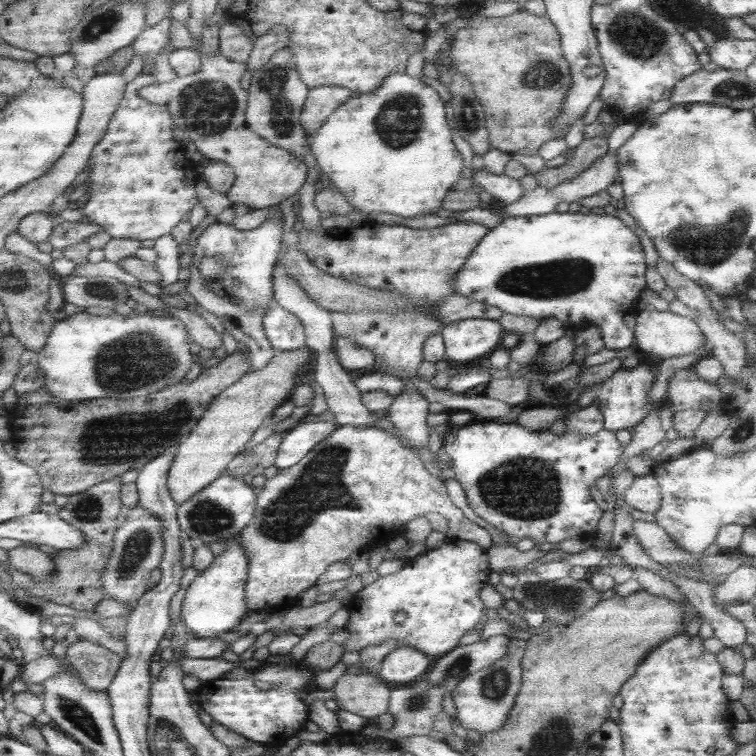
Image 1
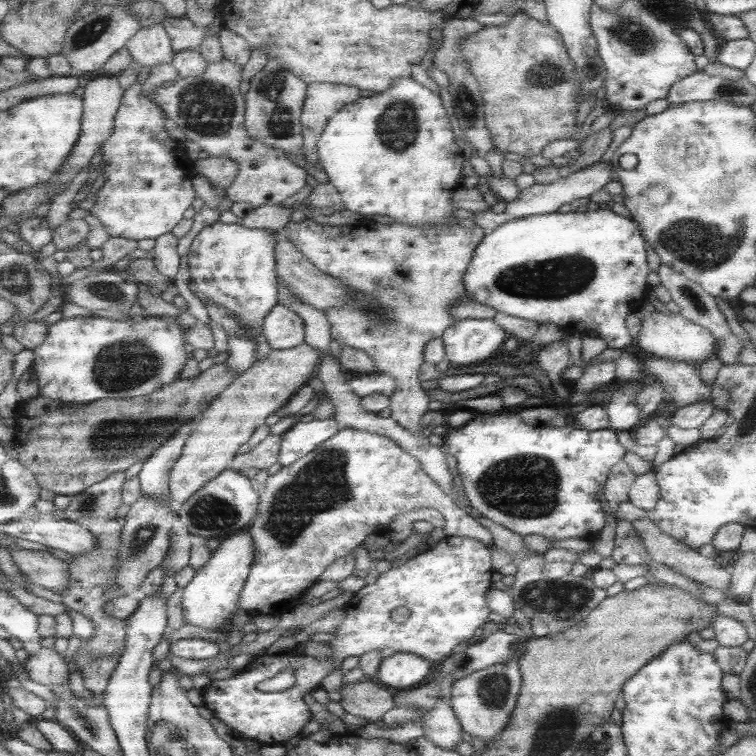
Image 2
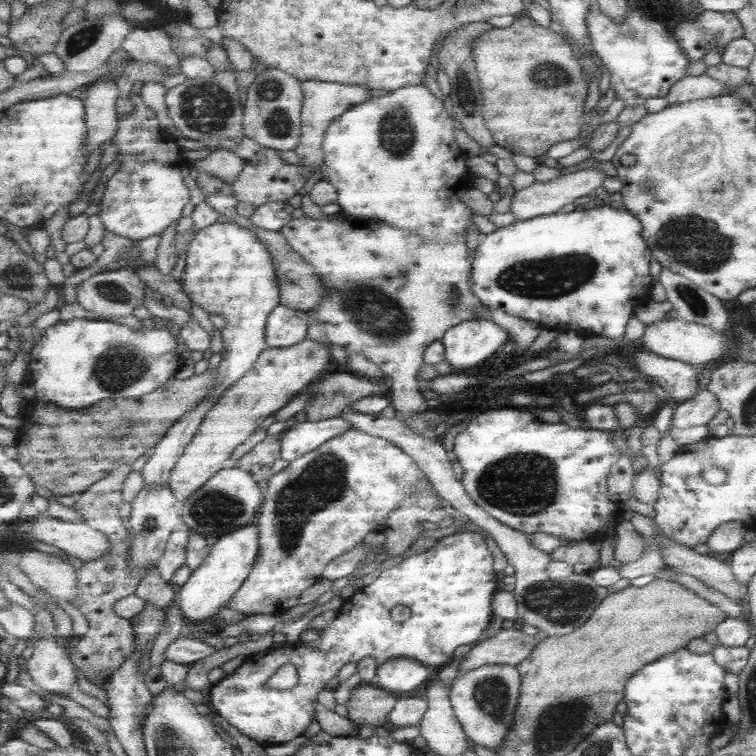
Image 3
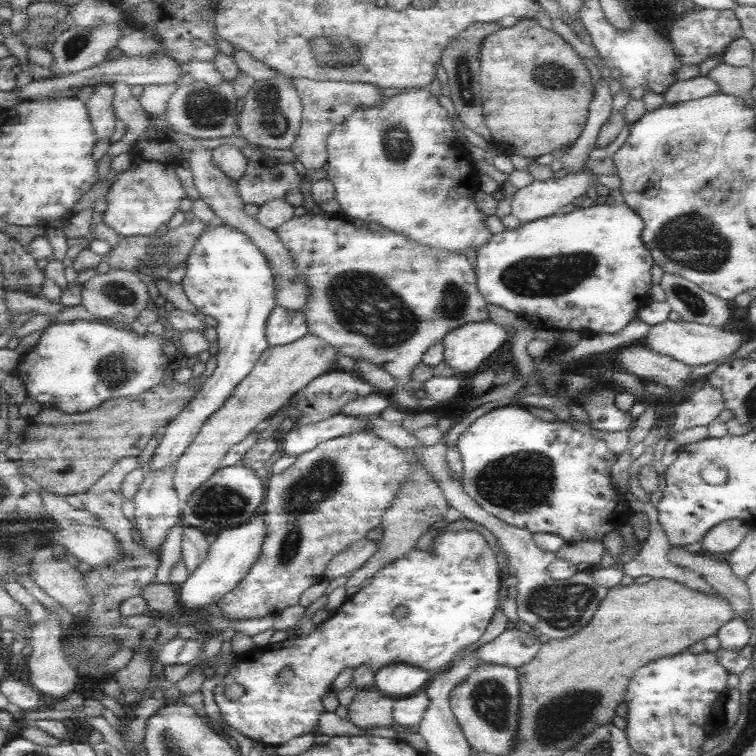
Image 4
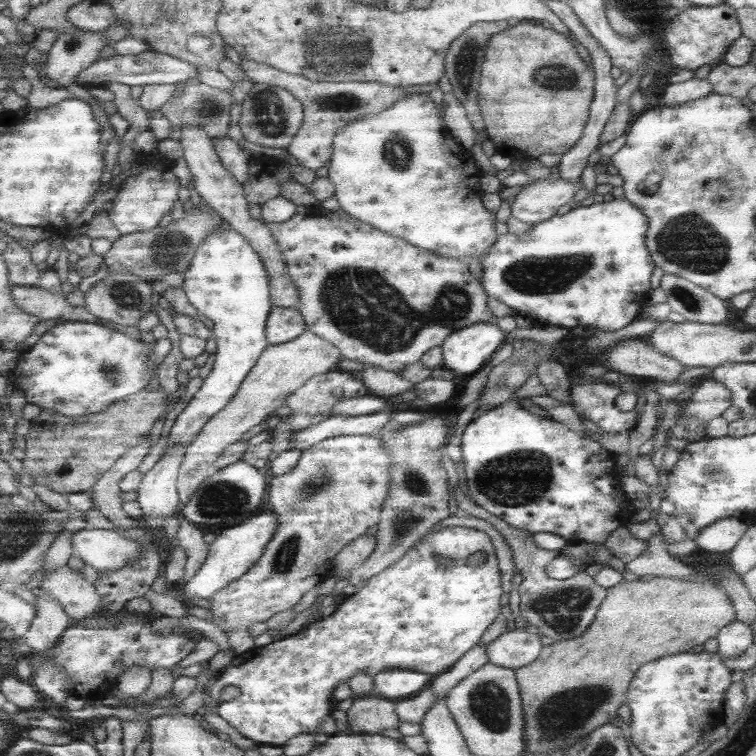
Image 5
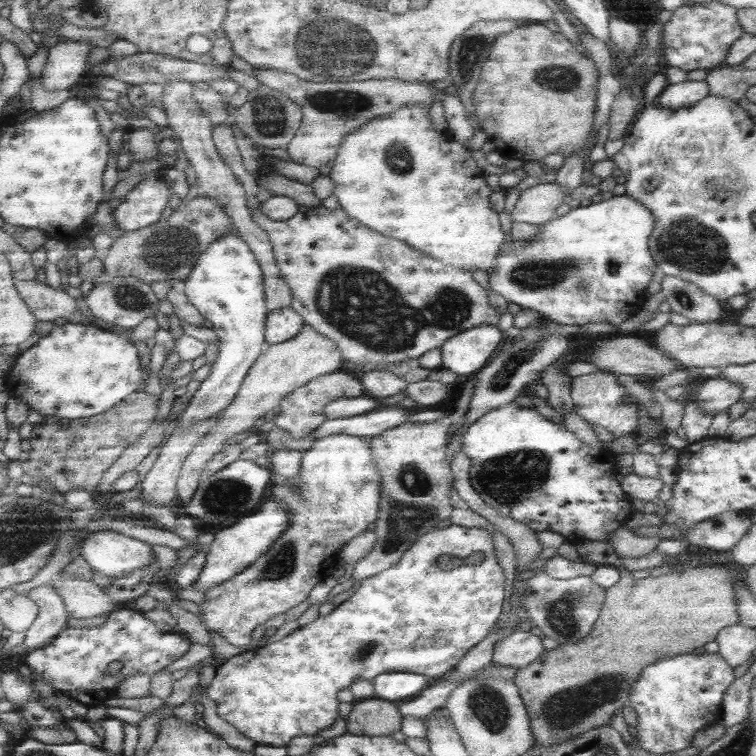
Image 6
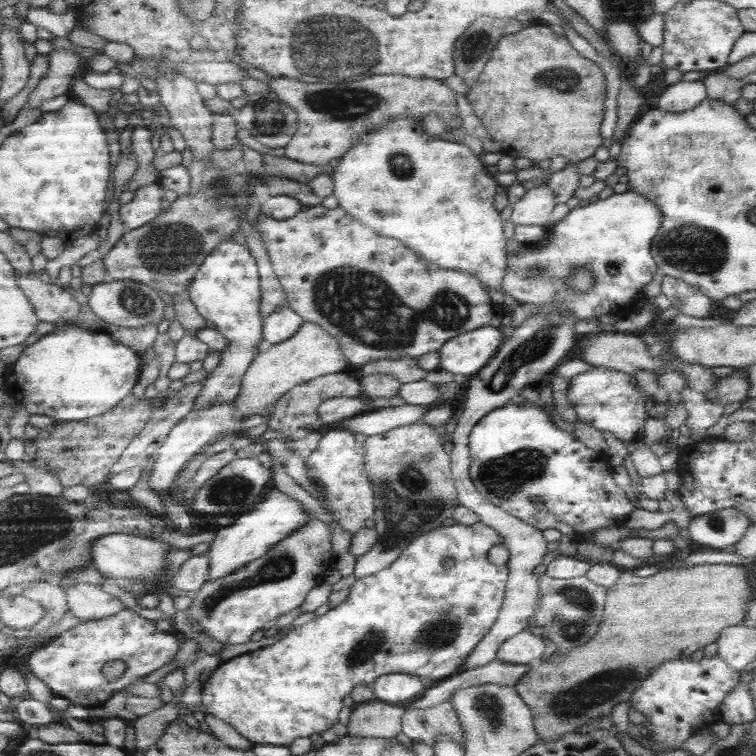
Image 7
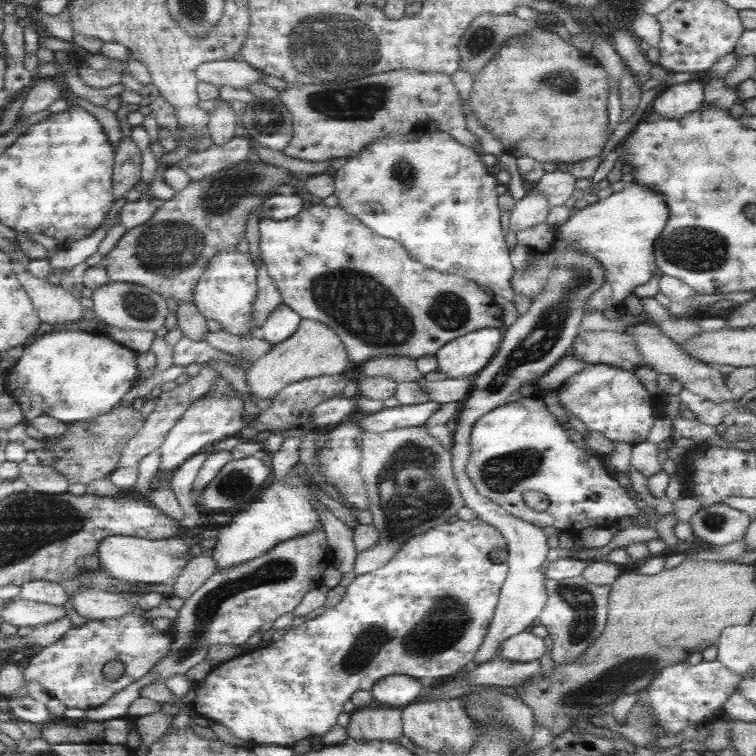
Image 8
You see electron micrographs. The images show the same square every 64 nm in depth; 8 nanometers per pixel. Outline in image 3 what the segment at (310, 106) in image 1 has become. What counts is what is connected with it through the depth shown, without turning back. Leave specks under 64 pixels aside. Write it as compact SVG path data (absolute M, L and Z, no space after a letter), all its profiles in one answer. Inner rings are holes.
M306 81L301 82L302 85L302 108L301 108L301 140L293 149L304 166L309 170L322 168L325 162L324 151L322 150L322 138L326 134L331 122L336 120L347 109L367 101L370 95L367 88L363 86L353 86L349 83L333 83Z

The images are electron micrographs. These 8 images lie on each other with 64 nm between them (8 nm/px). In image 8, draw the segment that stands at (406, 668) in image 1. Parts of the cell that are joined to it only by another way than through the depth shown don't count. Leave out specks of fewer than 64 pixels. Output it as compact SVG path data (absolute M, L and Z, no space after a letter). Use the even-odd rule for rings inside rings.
M391 675L380 678L368 692L379 705L406 707L417 698L420 690L421 686L416 678Z

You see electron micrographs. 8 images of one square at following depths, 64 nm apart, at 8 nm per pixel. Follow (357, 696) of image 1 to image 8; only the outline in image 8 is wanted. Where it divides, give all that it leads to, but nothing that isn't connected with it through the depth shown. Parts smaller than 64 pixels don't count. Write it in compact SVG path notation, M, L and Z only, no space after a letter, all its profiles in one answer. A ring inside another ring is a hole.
M377 705L361 707L349 714L347 737L357 741L394 741L402 734L401 708Z

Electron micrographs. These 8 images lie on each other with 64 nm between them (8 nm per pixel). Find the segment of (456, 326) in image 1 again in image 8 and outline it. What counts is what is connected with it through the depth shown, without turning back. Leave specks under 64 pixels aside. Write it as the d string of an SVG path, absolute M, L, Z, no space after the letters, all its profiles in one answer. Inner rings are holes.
M484 328L450 340L434 354L436 370L449 379L475 375L496 353L501 337L501 329Z

